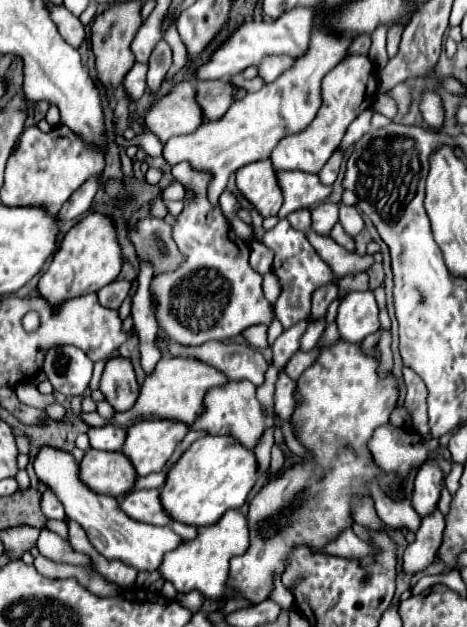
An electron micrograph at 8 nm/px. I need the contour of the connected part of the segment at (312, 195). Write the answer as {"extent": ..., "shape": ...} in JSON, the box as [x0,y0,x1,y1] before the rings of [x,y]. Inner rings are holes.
{"extent":[276,171,330,219],"shape":[[[276,171],[278,185],[284,193],[284,205],[280,207],[278,217],[284,219],[288,213],[302,209],[302,207],[314,207],[316,203],[326,201],[330,195],[330,187],[322,185],[318,175],[314,173],[300,173],[300,171]]]}

